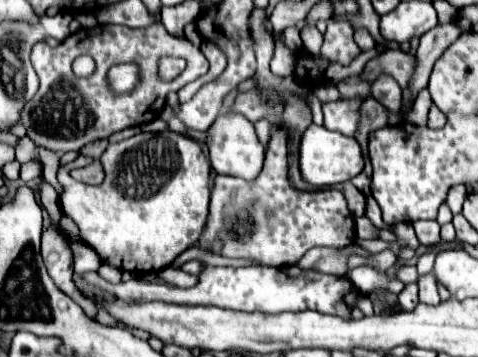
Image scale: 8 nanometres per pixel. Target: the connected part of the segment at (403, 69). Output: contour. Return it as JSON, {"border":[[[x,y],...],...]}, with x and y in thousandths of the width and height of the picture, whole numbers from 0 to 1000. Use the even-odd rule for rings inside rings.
{"border":[[[816,129],[808,146],[778,162],[762,185],[753,213],[770,230],[782,230],[791,213],[808,207],[808,213],[820,213],[841,246],[849,246],[854,230],[862,224],[866,190],[870,190],[870,157],[866,151],[854,151],[854,146],[841,146],[841,140]]]}

